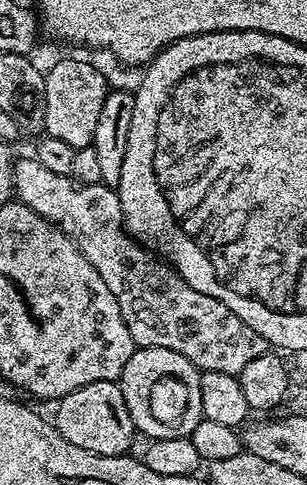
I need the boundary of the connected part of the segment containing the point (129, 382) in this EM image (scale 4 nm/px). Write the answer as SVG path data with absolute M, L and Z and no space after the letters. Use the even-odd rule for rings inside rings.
M160 347L138 348L125 361L125 369L117 380L121 393L125 397L125 405L129 409L129 417L133 421L136 432L140 436L147 435L148 440L165 437L189 437L193 429L203 419L201 409L201 372L193 366L189 357L181 357L181 353L173 353L173 349Z

